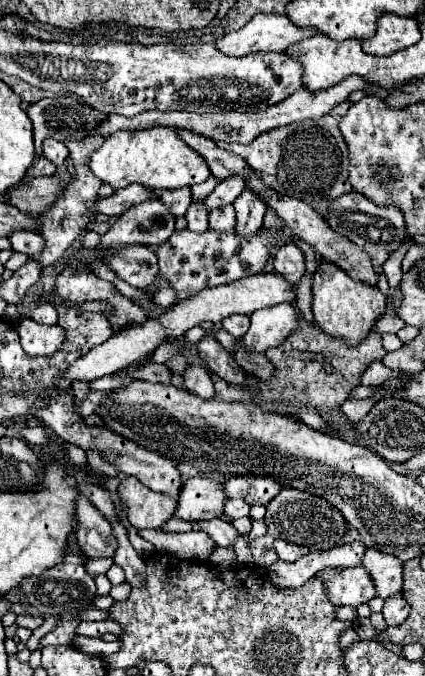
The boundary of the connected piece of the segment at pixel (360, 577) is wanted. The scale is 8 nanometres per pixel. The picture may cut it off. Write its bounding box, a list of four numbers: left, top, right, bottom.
[321,565,377,607]

